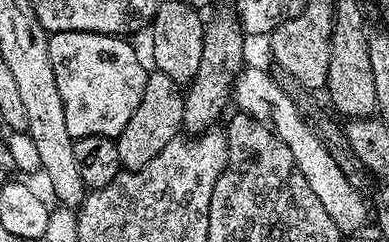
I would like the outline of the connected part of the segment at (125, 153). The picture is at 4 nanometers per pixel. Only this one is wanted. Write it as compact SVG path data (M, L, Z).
M153 69L146 80L142 100L134 108L134 116L126 123L126 128L115 138L118 144L118 156L125 170L141 170L166 148L181 133L184 125L184 94L181 83L174 81L166 72Z

